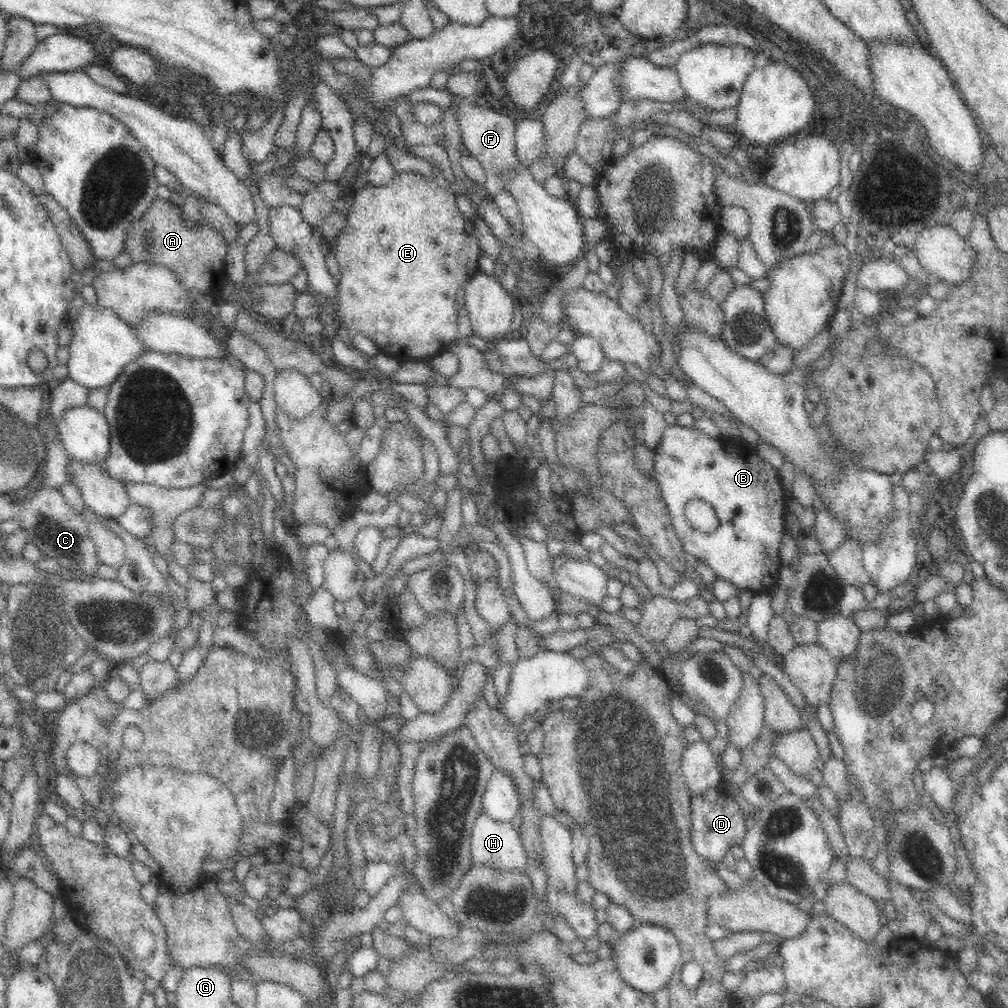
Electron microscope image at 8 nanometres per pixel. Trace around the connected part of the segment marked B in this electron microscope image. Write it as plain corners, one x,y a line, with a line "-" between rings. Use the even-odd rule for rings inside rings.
675,424
667,427
667,429
663,432
660,444
654,448
653,451
654,475
656,475
656,481
658,481
658,485
660,485
660,491
662,491
664,503
668,508
668,513
673,528
675,529
675,534
682,544
683,552
691,554
692,556
696,557
696,559
704,561
715,572
715,576
717,578
731,582
739,589
747,588
751,590
760,590
760,588
766,588
766,586
777,585
780,568
784,566
779,549
784,531
786,531
783,518
788,509
787,500
789,494
783,488
778,470
772,467
768,462
765,462
762,457
758,455
757,447
738,438
713,439
712,437
708,436
708,434
704,433
704,431
697,429
695,426
685,427
-
692,500
702,500
702,502
706,502
706,504
708,504
714,510
716,517
718,517
719,526
715,532
712,532
712,534
701,534
700,532
697,532
694,528
692,528
692,526
690,526
688,520
685,518
686,504
688,504
688,502
692,502

